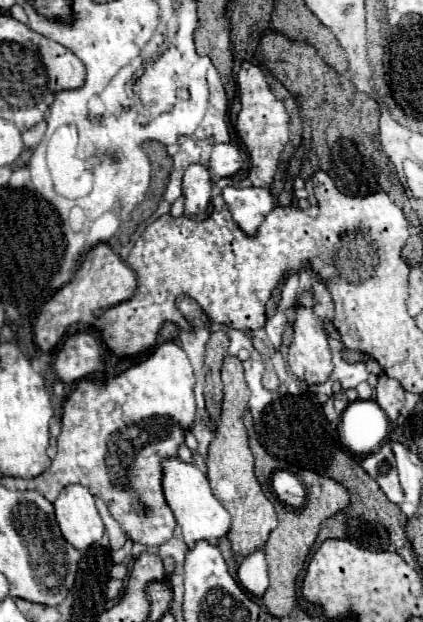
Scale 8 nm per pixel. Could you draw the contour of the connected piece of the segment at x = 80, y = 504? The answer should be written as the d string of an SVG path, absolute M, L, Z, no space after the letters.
M68 485L54 501L56 521L64 539L78 551L88 549L104 533L104 523L96 511L94 497L82 485Z

